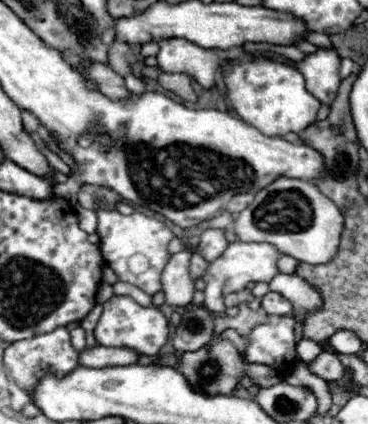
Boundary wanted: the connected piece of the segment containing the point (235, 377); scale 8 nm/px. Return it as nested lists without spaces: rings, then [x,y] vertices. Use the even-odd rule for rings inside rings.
[[[225,330],[201,350],[185,352],[181,356],[181,374],[187,378],[189,386],[195,392],[207,396],[217,396],[217,394],[231,396],[235,388],[241,384],[241,378],[245,376],[251,378],[251,382],[257,386],[273,386],[281,382],[281,378],[277,376],[277,372],[273,372],[273,368],[265,368],[265,364],[245,364],[245,360],[241,360],[241,352],[245,352],[245,340],[235,330]]]

